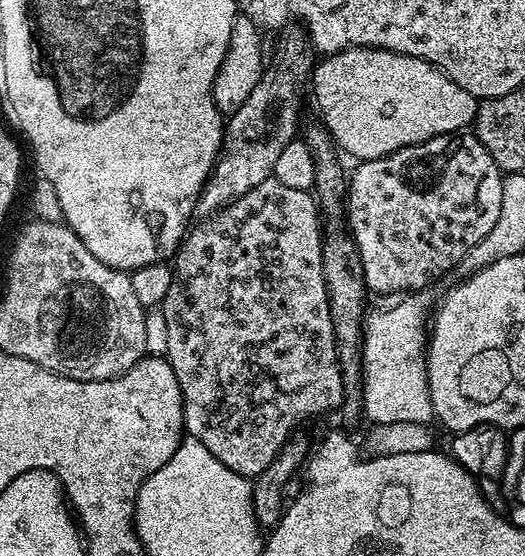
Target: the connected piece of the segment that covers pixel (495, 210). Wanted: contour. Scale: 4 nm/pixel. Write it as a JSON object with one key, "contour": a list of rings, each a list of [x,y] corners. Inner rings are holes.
{"contour":[[[458,132],[456,134],[440,134],[438,138],[432,138],[426,142],[420,142],[417,146],[404,146],[399,148],[394,154],[385,154],[381,158],[371,158],[360,163],[361,166],[353,174],[347,182],[347,194],[349,192],[349,230],[351,242],[357,247],[357,254],[362,262],[362,276],[365,279],[366,291],[377,294],[397,294],[402,292],[416,292],[424,290],[436,278],[441,278],[445,273],[456,271],[459,260],[463,260],[463,256],[467,256],[467,252],[471,252],[471,248],[475,248],[483,240],[483,236],[487,236],[487,232],[491,232],[496,218],[499,216],[499,200],[503,196],[503,188],[501,180],[502,171],[498,170],[495,160],[491,160],[491,156],[487,152],[487,148],[483,148],[483,144],[477,135],[472,132]]]}

